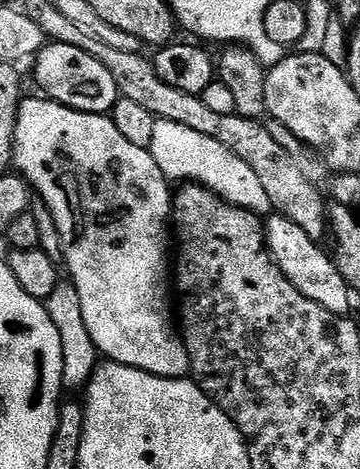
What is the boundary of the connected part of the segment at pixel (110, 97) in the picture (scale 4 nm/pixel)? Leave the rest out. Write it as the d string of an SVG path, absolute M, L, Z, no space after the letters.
M65 43L44 44L34 58L33 64L35 64L35 81L44 89L42 92L50 100L61 103L65 107L76 109L82 113L107 115L119 102L119 88L117 83L113 83L113 75L109 75L109 71L105 71L105 63L97 63L97 59L93 59L93 55L89 55L89 51L81 51L81 47L69 47Z

